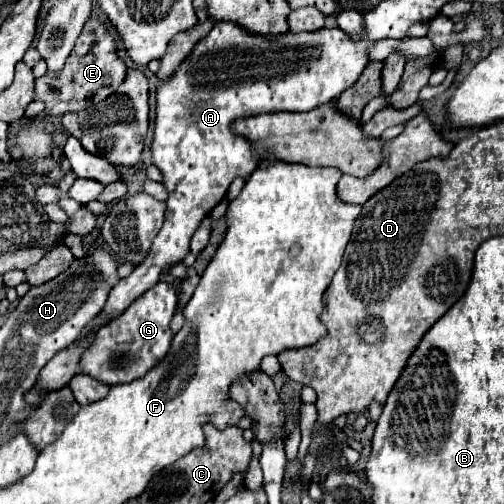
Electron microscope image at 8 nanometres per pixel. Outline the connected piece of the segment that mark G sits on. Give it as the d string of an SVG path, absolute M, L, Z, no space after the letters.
M159 281L153 285L147 293L143 293L139 299L127 307L123 315L101 327L93 339L93 343L85 349L81 355L79 367L81 373L91 375L93 379L105 383L105 385L117 385L117 383L131 383L143 373L151 371L159 361L165 359L165 355L171 349L173 331L169 327L173 313L177 309L177 289L175 283Z

